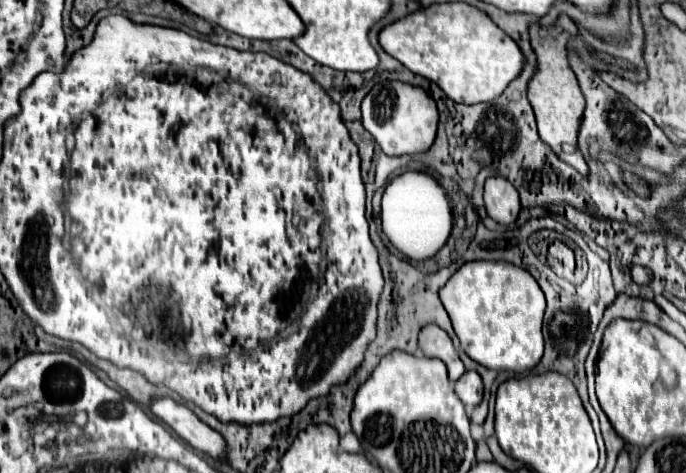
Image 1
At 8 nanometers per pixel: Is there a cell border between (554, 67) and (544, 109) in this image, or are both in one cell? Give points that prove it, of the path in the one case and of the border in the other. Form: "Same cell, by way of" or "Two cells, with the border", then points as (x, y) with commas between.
Same cell, by way of (546, 88)

